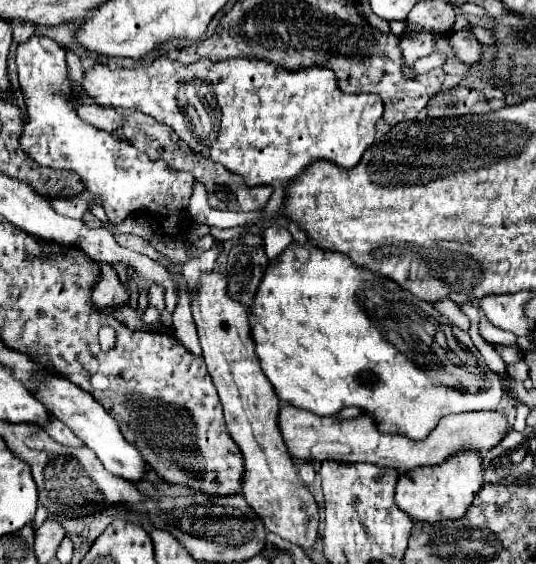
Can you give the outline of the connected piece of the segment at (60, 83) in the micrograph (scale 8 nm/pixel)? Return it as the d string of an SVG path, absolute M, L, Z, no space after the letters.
M31 36L25 44L19 44L17 46L17 72L19 72L19 86L21 86L25 108L27 108L27 122L23 126L23 138L19 140L23 152L27 152L31 160L35 160L37 164L45 164L47 168L75 172L83 180L85 190L99 196L101 206L105 208L105 214L113 224L123 224L127 218L135 214L151 214L155 218L165 218L161 224L163 234L179 238L181 224L189 224L187 208L189 208L189 200L193 196L193 188L197 180L189 172L171 170L165 160L149 160L147 154L127 144L127 140L119 138L119 134L109 134L83 122L77 116L77 104L75 104L77 98L73 96L73 90L71 90L65 50L55 40L45 38L45 36Z

